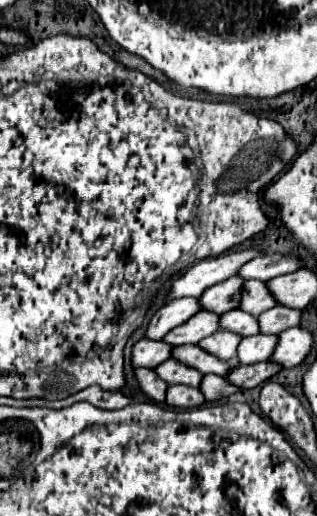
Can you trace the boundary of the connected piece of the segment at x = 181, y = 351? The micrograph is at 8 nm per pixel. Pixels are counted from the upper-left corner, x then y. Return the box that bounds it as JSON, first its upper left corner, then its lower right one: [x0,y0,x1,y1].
[172,345,238,375]

